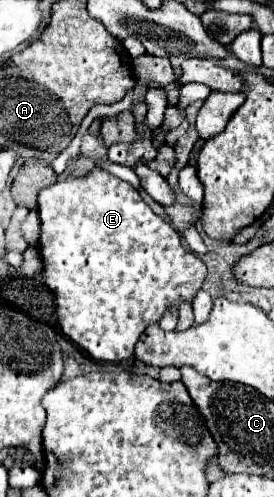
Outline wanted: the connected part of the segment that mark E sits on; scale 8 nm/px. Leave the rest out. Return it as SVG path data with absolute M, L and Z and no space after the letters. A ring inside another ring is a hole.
M94 167L86 177L64 179L64 181L58 181L58 183L42 189L40 195L38 195L38 213L40 213L40 221L42 221L42 227L40 227L40 255L44 259L42 277L44 277L44 283L50 287L50 291L54 293L60 327L62 327L64 335L68 339L72 339L72 343L82 347L94 361L112 361L112 363L116 363L116 361L132 357L134 355L134 345L140 339L140 335L144 333L146 325L160 321L160 317L166 313L166 307L170 303L174 303L178 307L178 303L182 299L192 301L196 291L202 287L202 281L206 277L206 265L192 251L186 251L182 247L180 235L176 233L176 229L170 223L166 223L164 219L160 219L156 213L152 213L152 209L142 201L142 197L138 195L138 191L130 183L126 183L126 181L122 181L118 177L112 177L104 169Z

